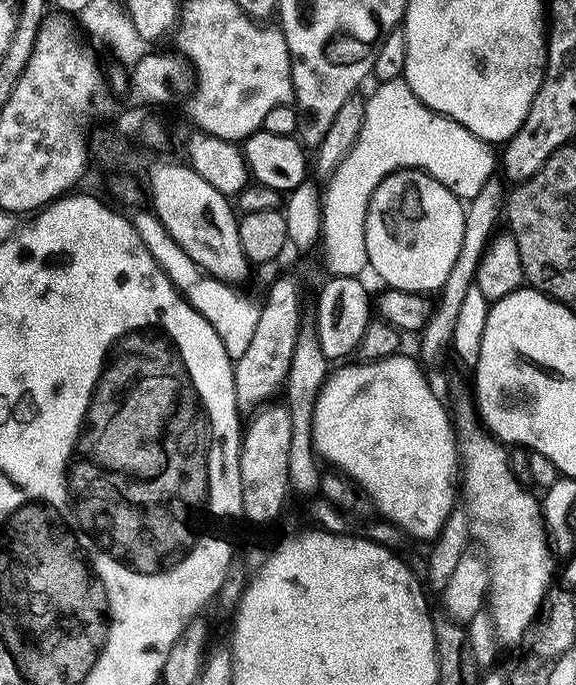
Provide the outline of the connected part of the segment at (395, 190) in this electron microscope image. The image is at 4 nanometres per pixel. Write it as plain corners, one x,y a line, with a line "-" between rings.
409,170
395,172
378,186
368,207
366,218
366,256
371,271
380,275
380,280
394,291
434,294
439,293
454,270
458,254
462,254
462,242
466,238
466,208
453,192
446,190
425,172

